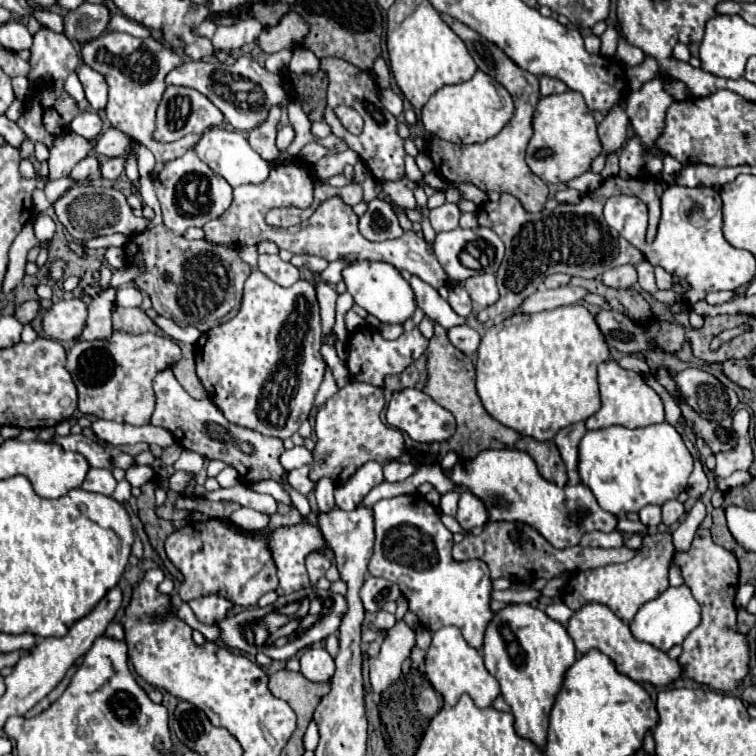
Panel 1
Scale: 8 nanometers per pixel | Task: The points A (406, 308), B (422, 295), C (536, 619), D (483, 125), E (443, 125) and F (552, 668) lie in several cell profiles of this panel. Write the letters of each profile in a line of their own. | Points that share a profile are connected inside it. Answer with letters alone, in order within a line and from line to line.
A
B
C F
D E

